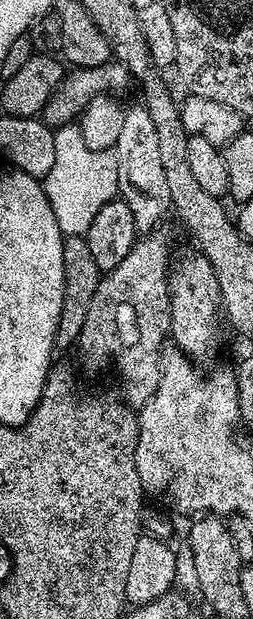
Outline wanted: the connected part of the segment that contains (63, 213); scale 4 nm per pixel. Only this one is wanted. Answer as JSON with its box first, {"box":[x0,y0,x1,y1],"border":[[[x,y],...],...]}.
{"box":[42,126,118,236],"border":[[[79,126],[55,128],[54,165],[42,182],[50,209],[54,209],[54,217],[65,236],[86,233],[90,229],[90,221],[94,221],[94,213],[98,213],[98,209],[102,209],[102,205],[111,199],[117,198],[118,161],[115,150],[86,149]]]}

